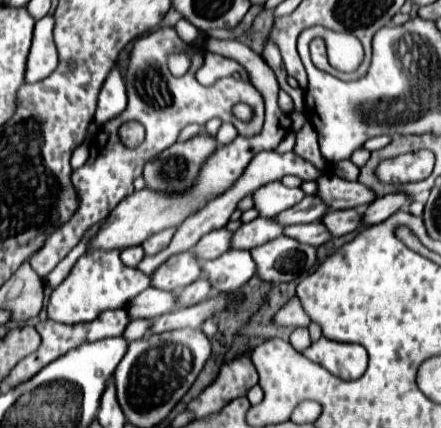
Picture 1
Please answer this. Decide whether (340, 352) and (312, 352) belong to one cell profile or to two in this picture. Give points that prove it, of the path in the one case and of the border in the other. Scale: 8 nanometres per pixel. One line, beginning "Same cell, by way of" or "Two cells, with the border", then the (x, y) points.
Same cell, by way of (326, 348)

